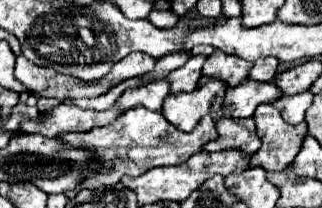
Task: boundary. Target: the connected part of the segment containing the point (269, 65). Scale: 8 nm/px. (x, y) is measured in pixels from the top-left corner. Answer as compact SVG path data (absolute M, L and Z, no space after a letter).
M265 57L253 63L249 77L255 81L273 81L277 75L277 59L273 57Z

